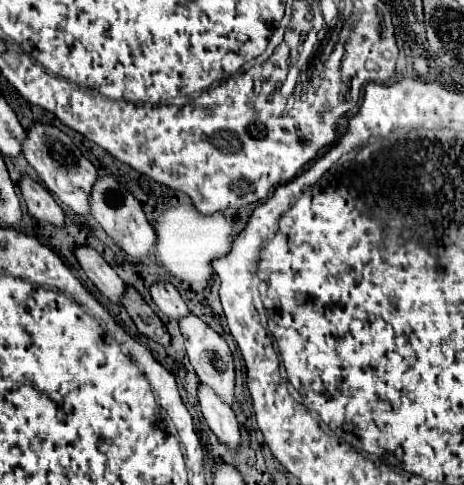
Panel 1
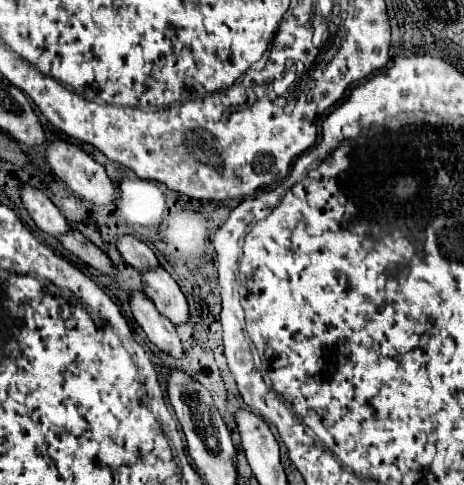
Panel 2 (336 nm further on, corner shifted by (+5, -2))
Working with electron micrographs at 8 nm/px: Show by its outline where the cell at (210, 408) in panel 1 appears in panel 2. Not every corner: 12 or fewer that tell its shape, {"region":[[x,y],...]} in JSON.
{"region":[[141,291],[131,311],[149,341],[179,363],[187,353],[169,319]]}

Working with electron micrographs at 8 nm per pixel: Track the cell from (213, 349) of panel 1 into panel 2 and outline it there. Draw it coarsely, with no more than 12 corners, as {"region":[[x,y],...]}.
{"region":[[163,267],[143,291],[175,327],[191,323],[187,299]]}

